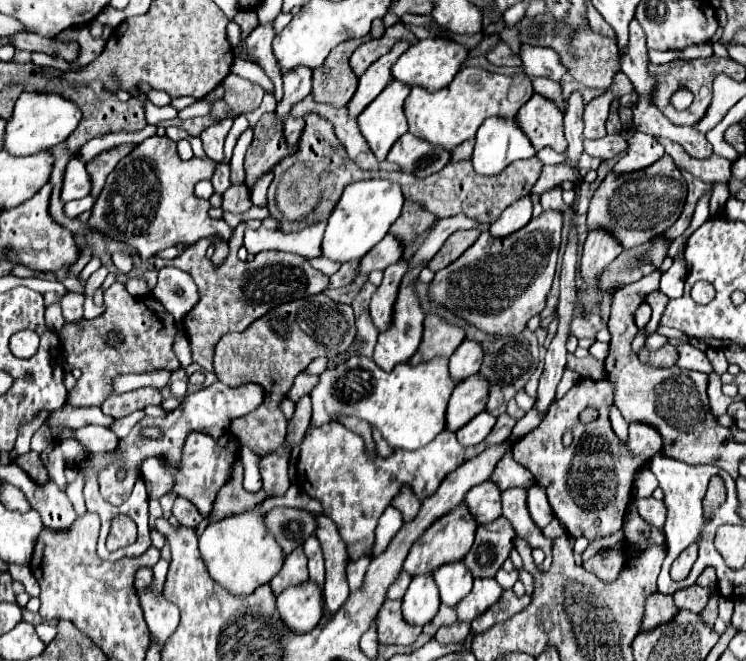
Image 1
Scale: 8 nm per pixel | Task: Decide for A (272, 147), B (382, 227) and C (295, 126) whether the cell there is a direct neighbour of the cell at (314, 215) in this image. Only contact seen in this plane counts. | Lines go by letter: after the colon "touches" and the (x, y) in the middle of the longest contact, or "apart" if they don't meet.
A: touches (279, 161)
B: touches (343, 192)
C: touches (303, 130)

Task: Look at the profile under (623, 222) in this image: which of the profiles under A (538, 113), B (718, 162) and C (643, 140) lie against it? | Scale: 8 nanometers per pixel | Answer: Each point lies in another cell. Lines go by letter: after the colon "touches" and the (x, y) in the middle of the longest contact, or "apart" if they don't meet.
A: apart
B: touches (673, 160)
C: touches (637, 170)

